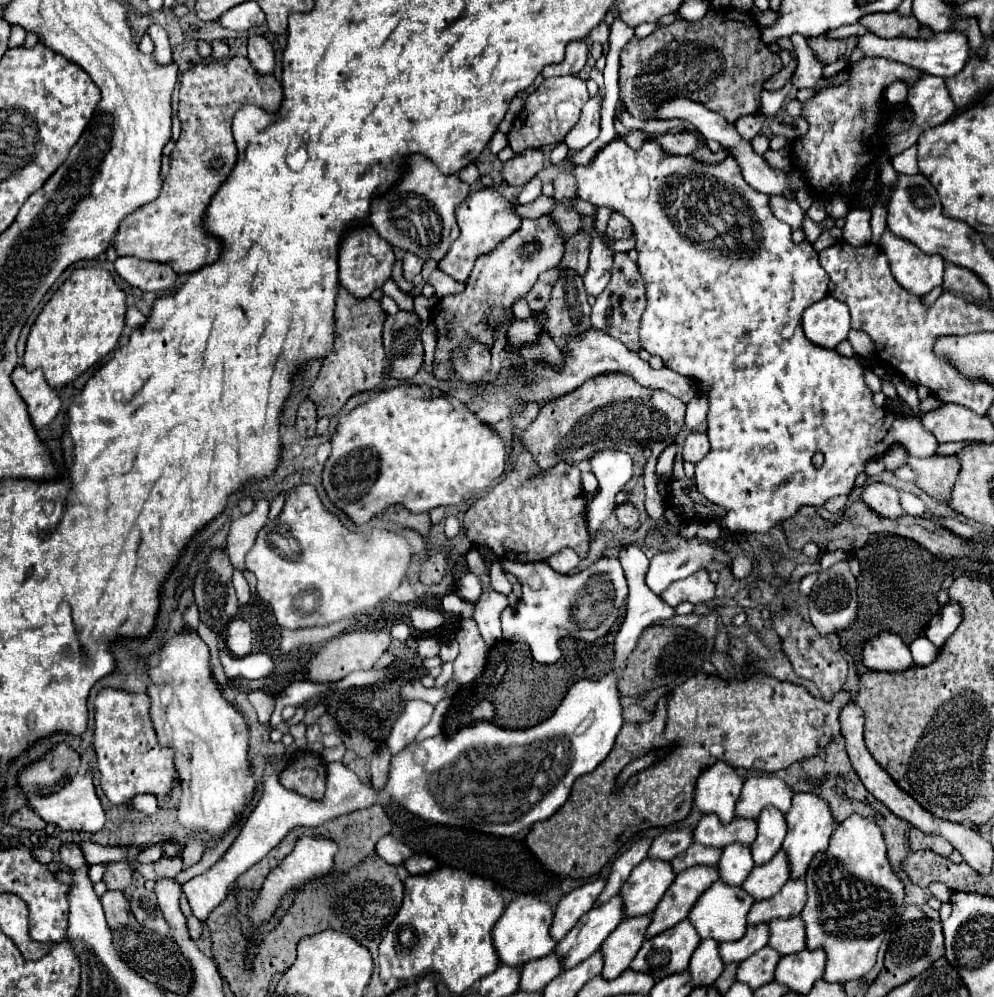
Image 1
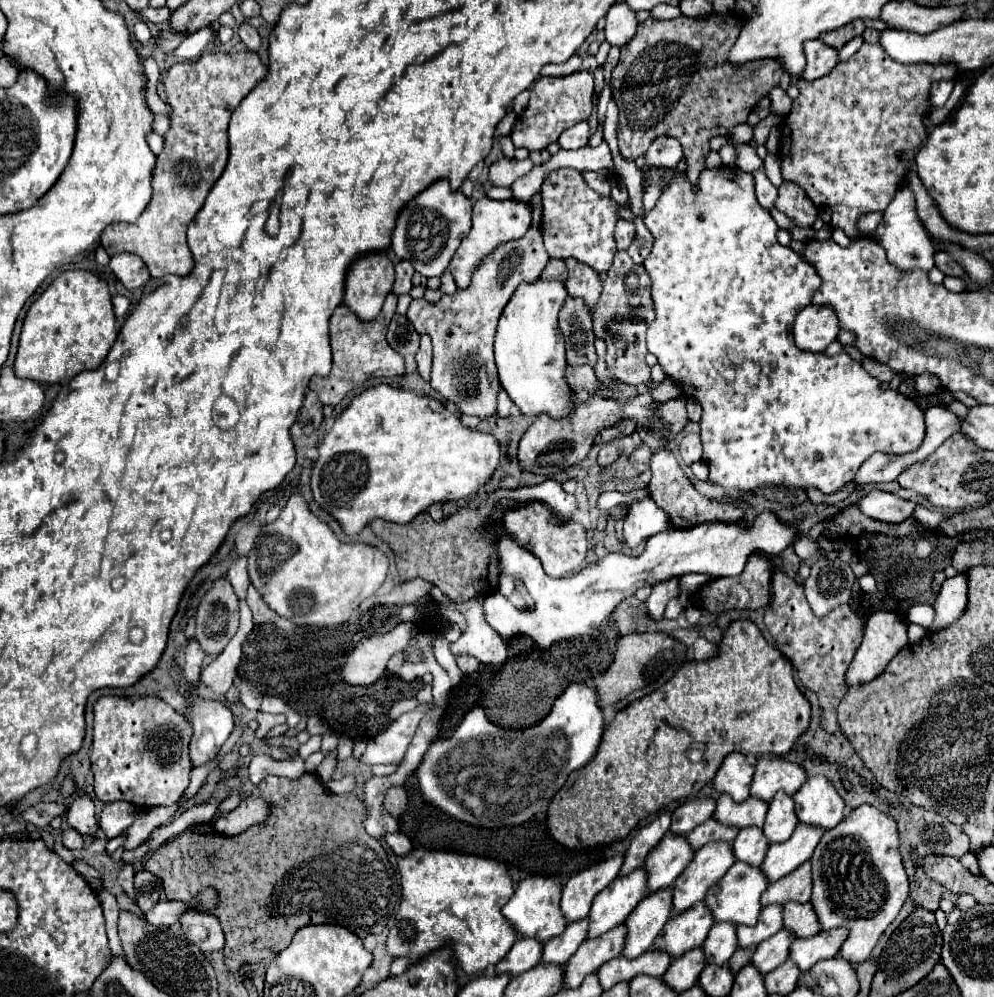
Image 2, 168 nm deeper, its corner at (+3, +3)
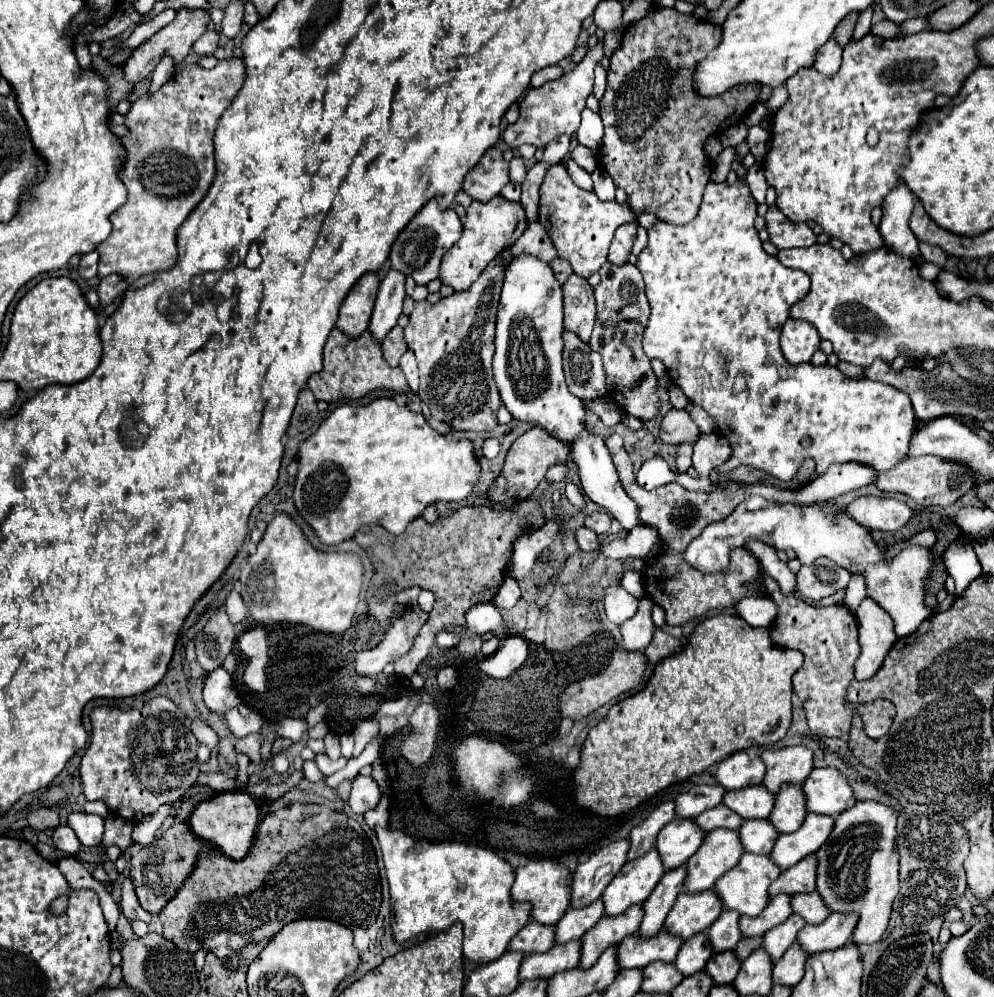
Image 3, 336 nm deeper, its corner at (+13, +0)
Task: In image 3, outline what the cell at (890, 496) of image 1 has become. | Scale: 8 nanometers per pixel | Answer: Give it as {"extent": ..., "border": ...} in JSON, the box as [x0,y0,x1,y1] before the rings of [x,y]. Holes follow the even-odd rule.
{"extent":[845,496,911,532],"border":[[[861,496],[853,500],[845,508],[845,514],[869,530],[891,530],[891,532],[905,526],[911,518],[911,510],[905,502],[877,496]]]}

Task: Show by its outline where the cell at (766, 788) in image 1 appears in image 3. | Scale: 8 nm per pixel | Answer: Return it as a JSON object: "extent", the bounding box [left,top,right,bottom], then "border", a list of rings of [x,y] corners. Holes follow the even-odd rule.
{"extent":[761,746,813,794],"border":[[[803,746],[765,750],[761,760],[767,768],[761,784],[773,794],[781,784],[801,784],[813,770],[813,752]]]}

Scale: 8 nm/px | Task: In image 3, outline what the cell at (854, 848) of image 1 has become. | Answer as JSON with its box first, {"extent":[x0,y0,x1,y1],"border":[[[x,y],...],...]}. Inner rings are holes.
{"extent":[815,802,899,946],"border":[[[855,802],[853,808],[841,812],[835,818],[835,826],[831,830],[831,836],[827,842],[815,852],[817,856],[817,892],[829,912],[841,912],[841,914],[859,914],[857,926],[853,930],[851,942],[855,946],[873,944],[877,942],[883,932],[887,930],[891,906],[895,896],[899,894],[899,852],[895,848],[895,824],[897,814],[893,808],[879,804],[879,802]]]}

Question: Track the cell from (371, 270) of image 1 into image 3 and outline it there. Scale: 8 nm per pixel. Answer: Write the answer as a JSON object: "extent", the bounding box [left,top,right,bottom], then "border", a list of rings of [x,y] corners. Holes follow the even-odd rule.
{"extent":[337,272,381,338],"border":[[[367,272],[353,284],[349,294],[345,296],[337,328],[345,332],[349,338],[357,338],[361,332],[367,330],[379,284],[381,284],[379,276],[375,272]]]}

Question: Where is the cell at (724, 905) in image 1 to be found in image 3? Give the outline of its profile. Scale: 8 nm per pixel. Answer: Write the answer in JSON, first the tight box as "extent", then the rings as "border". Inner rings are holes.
{"extent":[713,852,781,918],"border":[[[745,852],[739,860],[737,866],[733,866],[729,872],[725,872],[725,876],[721,876],[713,890],[715,894],[721,898],[721,904],[725,910],[735,910],[741,916],[749,916],[755,918],[761,914],[761,910],[767,906],[769,896],[767,896],[767,888],[771,886],[771,882],[781,874],[779,868],[775,868],[775,864],[769,860],[769,856],[753,856],[749,852]]]}

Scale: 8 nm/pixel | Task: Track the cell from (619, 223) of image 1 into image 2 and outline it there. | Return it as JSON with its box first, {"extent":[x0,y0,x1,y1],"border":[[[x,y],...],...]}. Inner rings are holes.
{"extent":[615,219,635,249],"border":[[[621,219],[615,227],[615,241],[617,241],[617,249],[629,249],[631,241],[635,237],[635,225],[633,221],[625,221]]]}

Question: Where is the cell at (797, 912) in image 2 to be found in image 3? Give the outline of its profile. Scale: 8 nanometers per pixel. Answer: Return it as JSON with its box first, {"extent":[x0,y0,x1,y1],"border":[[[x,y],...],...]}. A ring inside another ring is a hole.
{"extent":[791,892,829,924],"border":[[[817,892],[793,896],[791,910],[793,910],[793,914],[803,916],[805,924],[821,924],[829,916],[829,912],[827,912],[827,908],[823,908],[823,900],[819,900]]]}

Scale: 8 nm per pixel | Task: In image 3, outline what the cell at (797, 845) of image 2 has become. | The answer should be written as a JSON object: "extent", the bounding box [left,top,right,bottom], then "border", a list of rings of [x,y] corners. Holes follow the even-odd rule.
{"extent":[771,814,835,870],"border":[[[807,814],[803,820],[803,826],[793,834],[783,834],[777,838],[771,860],[781,868],[787,870],[795,866],[795,862],[803,860],[805,856],[813,854],[831,834],[835,818],[831,816],[819,816],[819,814]]]}

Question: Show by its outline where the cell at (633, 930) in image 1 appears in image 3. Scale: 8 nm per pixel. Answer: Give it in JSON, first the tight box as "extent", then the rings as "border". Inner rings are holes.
{"extent":[637,866,685,938],"border":[[[685,866],[675,868],[671,872],[665,872],[659,884],[653,888],[653,892],[647,896],[647,900],[641,904],[643,908],[643,920],[639,924],[637,934],[641,938],[649,938],[661,932],[663,920],[667,918],[667,912],[675,904],[685,878]]]}

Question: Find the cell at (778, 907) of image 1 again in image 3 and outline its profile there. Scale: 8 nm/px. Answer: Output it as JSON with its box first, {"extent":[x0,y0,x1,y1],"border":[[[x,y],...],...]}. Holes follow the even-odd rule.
{"extent":[769,854,815,898],"border":[[[809,854],[789,870],[781,872],[779,878],[769,886],[769,898],[777,894],[809,894],[815,892],[815,856]]]}

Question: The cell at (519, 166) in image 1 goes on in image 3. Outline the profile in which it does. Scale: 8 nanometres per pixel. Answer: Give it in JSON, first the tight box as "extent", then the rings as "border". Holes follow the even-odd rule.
{"extent":[463,150,509,202],"border":[[[487,150],[479,164],[465,176],[463,190],[479,202],[487,202],[499,196],[501,188],[509,182],[509,162],[503,158],[501,150]]]}

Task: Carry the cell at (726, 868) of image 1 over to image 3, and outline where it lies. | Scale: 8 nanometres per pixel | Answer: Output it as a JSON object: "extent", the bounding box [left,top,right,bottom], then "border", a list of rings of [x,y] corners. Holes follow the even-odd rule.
{"extent":[739,820,777,854],"border":[[[745,820],[739,828],[743,850],[753,854],[769,854],[777,836],[769,820]]]}

